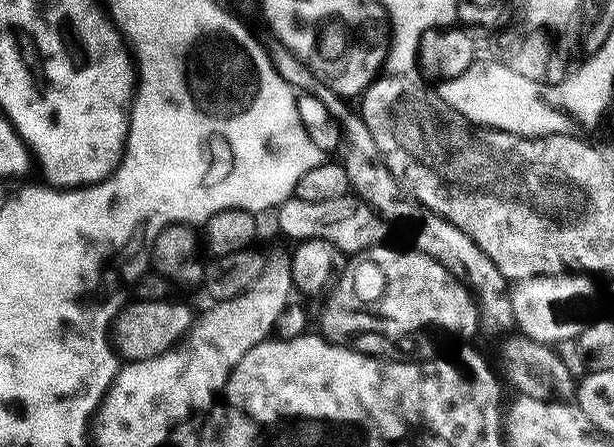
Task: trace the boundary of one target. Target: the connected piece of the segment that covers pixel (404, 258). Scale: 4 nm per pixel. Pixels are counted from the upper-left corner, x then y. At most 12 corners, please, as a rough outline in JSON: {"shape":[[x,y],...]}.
{"shape":[[418,250],[358,253],[318,331],[391,358],[480,331],[468,286]]}

